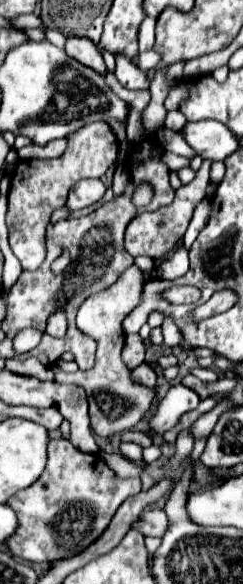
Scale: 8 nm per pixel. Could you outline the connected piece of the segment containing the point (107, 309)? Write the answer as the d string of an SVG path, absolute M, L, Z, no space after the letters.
M133 265L129 267L107 291L91 295L83 301L77 313L77 327L97 341L97 363L91 371L77 373L57 373L59 383L77 383L85 387L89 399L91 429L99 437L113 437L131 429L149 409L155 399L155 391L131 381L131 371L121 361L121 352L125 343L122 321L141 303L143 297L143 271Z

